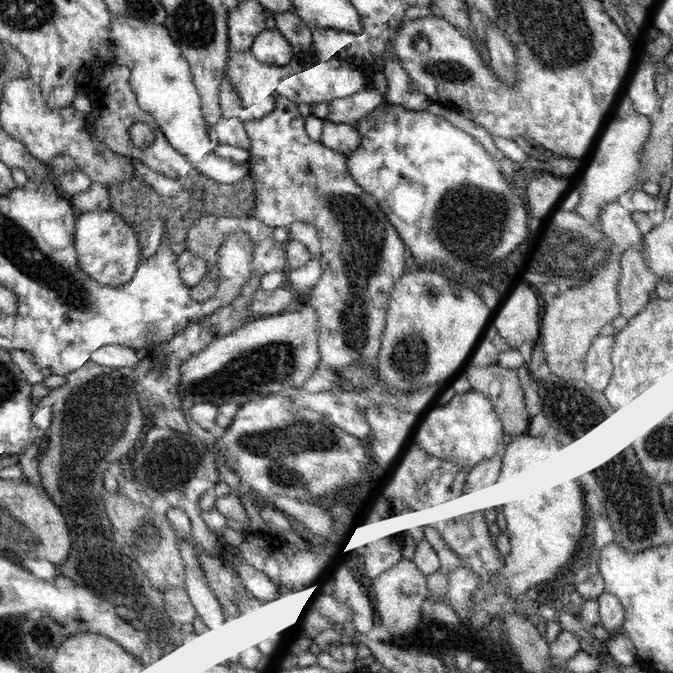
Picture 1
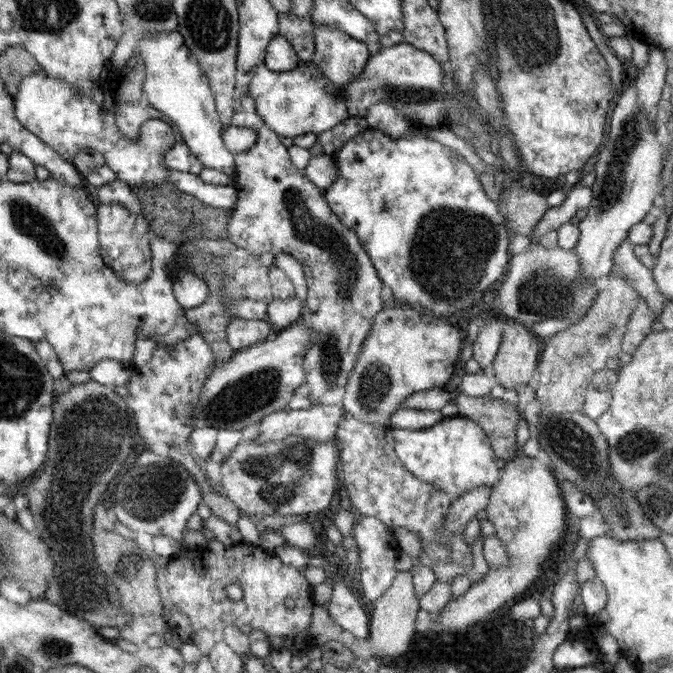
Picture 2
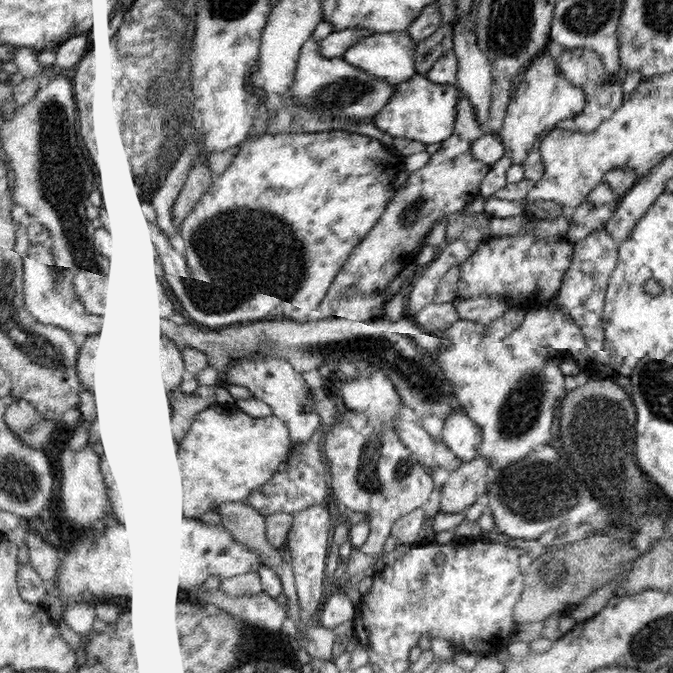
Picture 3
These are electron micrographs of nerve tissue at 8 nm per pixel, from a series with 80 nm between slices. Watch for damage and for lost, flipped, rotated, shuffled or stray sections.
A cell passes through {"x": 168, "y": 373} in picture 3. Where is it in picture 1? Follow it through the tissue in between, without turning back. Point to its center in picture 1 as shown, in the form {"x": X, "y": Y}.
{"x": 518, "y": 314}

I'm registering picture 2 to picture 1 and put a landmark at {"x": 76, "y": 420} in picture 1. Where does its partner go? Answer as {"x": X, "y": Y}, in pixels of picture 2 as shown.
{"x": 72, "y": 443}

